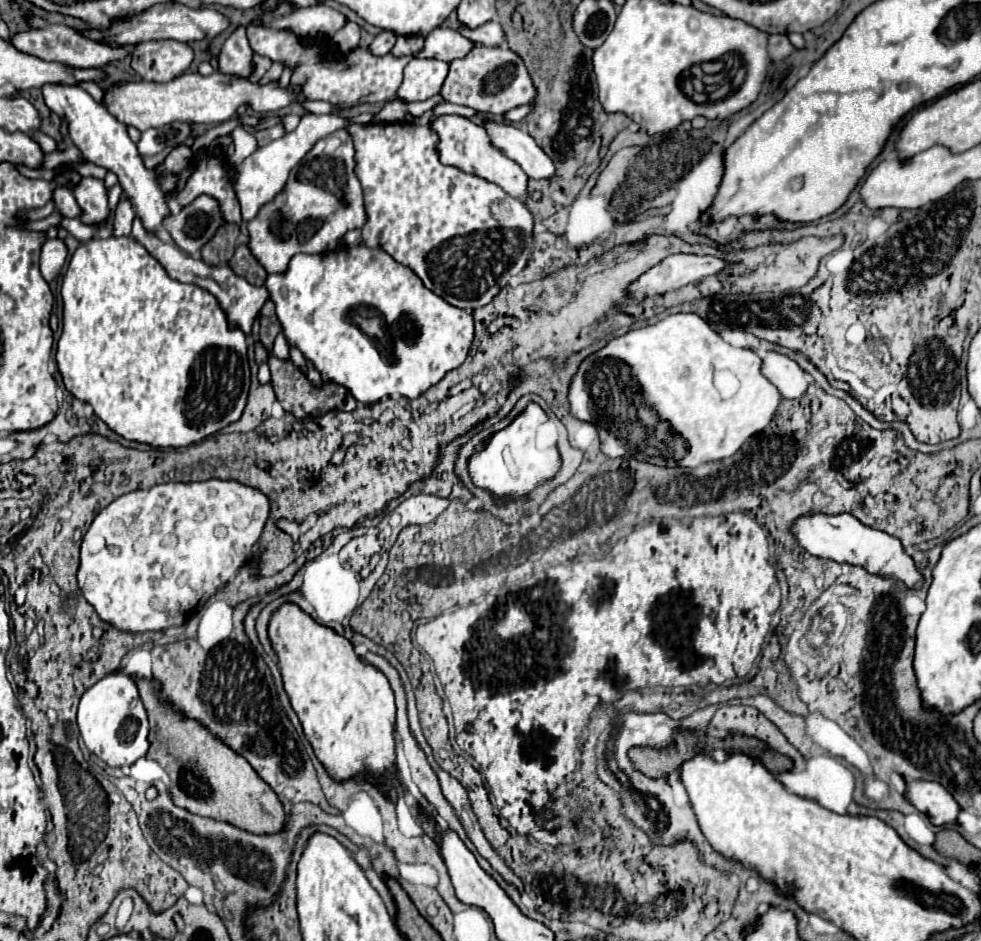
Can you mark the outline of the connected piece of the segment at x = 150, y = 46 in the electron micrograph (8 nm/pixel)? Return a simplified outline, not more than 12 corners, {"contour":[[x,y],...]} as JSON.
{"contour":[[142,42],[132,68],[142,80],[170,82],[190,66],[184,42]]}

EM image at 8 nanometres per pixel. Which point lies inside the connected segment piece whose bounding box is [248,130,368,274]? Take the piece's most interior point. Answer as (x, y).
(323, 200)

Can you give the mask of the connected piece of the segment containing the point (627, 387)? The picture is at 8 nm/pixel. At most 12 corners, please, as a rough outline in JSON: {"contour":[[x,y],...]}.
{"contour":[[698,314],[630,330],[568,400],[606,456],[696,468],[776,416]]}

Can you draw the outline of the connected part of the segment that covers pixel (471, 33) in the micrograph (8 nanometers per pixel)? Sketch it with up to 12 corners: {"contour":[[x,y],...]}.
{"contour":[[496,20],[482,24],[478,30],[460,28],[474,44],[500,46],[506,34]]}

